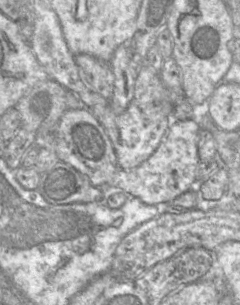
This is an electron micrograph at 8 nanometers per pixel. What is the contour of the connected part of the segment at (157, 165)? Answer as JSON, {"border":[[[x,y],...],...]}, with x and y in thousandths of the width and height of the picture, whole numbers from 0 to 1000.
{"border":[[[804,393],[717,400],[642,502],[579,544],[513,557],[496,551],[438,616],[508,620],[525,636],[583,652],[613,672],[700,669],[825,603],[817,557],[833,531],[825,459],[833,413]]]}

